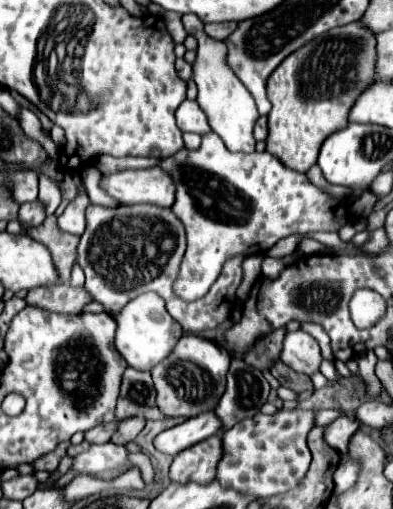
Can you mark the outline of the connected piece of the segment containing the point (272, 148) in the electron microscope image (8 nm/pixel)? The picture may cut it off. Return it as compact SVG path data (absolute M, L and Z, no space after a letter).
M357 21L335 27L297 53L291 53L275 73L271 73L267 85L267 97L273 105L267 115L267 153L299 173L315 165L321 141L325 141L329 133L349 125L347 117L353 103L363 89L377 79L375 55L375 35Z

